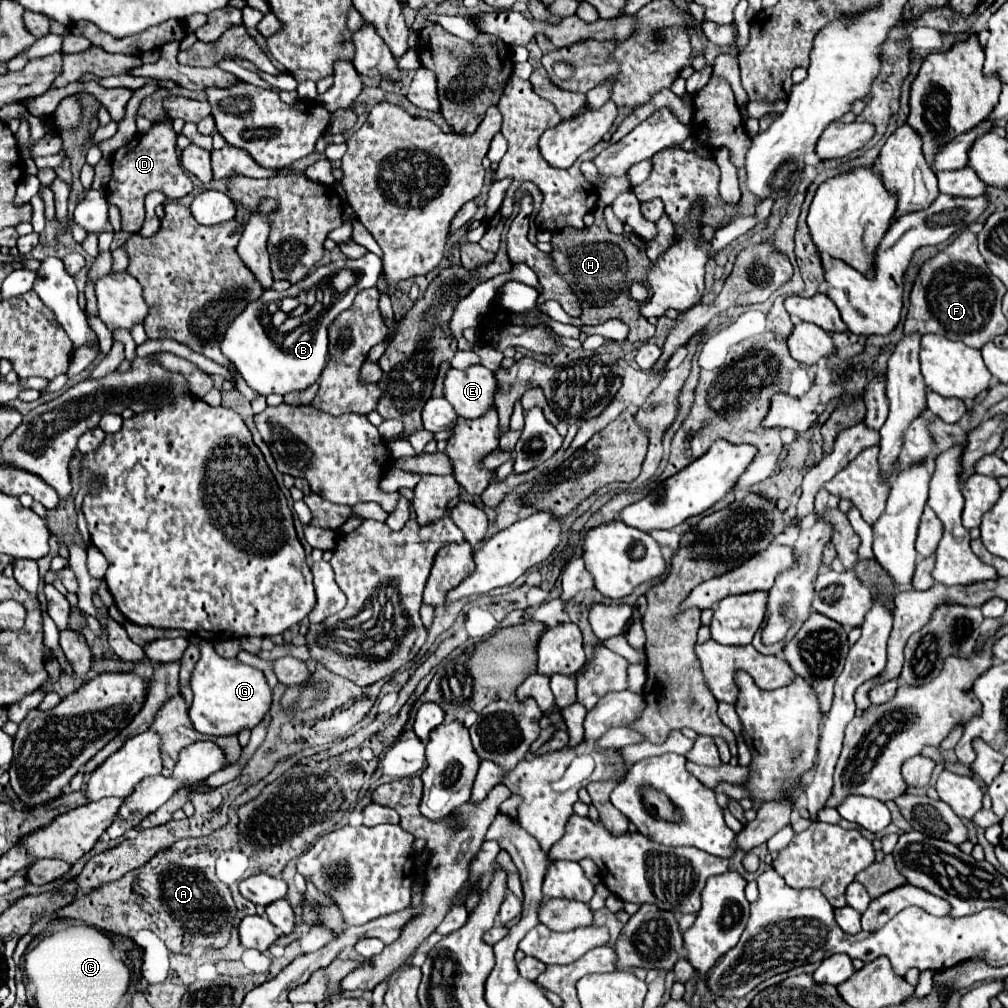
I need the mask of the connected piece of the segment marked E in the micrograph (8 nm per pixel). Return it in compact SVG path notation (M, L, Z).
M474 365L466 371L450 369L444 379L444 397L462 419L478 419L494 407L494 389L498 389L496 375Z

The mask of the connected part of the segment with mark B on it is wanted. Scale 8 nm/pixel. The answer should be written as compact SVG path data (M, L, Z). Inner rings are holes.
M366 253L362 259L354 261L330 261L328 265L318 267L308 277L282 293L274 293L272 289L264 291L264 295L256 303L250 303L228 325L222 341L222 353L236 365L246 385L260 395L286 395L310 387L312 383L316 383L328 363L328 327L334 323L334 317L338 317L338 313L346 311L352 305L358 291L376 287L380 273L382 261L376 259L376 255ZM340 269L352 269L356 275L356 283L344 293L336 293L330 285L330 279ZM284 297L298 299L298 307L290 313L284 313L280 309Z

